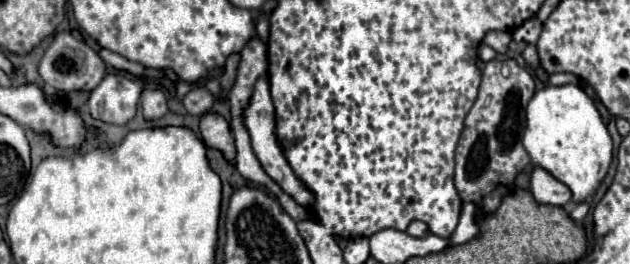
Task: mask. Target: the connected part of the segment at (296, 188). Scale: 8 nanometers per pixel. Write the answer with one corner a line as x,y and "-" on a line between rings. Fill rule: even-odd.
256,83
252,97
248,101
248,105
242,109
242,121
244,127
248,129
250,135
250,143
252,143
252,151
258,157
262,169
266,171
266,175
278,183
282,187
282,191
286,191
296,203
300,203
302,207
308,207
314,201
314,195
310,191
306,191
306,187
302,187
302,183
296,179
292,167
288,165
280,145
278,145
278,137
276,137
276,115
274,115
274,105
272,105
272,97
270,97
270,85
268,83

